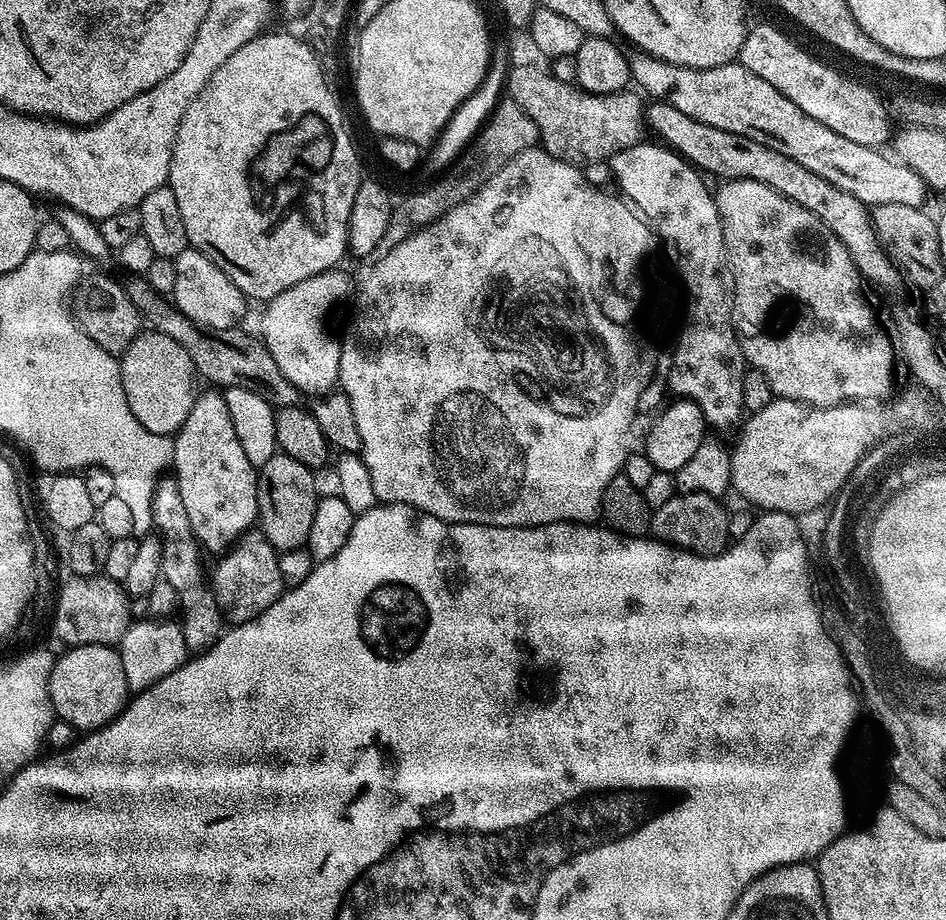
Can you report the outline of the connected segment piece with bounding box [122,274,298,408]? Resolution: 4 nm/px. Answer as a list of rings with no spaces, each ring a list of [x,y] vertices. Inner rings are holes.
[[[132,274],[127,278],[128,281],[123,281],[123,290],[130,298],[130,302],[134,302],[141,317],[147,323],[149,320],[152,323],[149,325],[155,331],[174,338],[174,342],[178,342],[178,346],[182,346],[182,350],[186,350],[186,354],[190,354],[190,362],[196,367],[197,373],[203,379],[205,376],[212,383],[209,385],[220,390],[225,388],[254,390],[276,408],[285,408],[297,403],[296,387],[289,382],[286,374],[282,374],[282,370],[278,370],[270,350],[259,335],[251,336],[248,332],[240,332],[244,330],[239,327],[226,330],[202,328],[190,318],[186,318],[186,314],[179,312],[167,295],[154,290],[154,286],[150,286],[150,282],[146,282],[143,275]]]

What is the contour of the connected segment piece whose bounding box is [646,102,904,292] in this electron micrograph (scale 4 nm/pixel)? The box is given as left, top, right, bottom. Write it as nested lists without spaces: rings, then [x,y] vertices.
[[[652,102],[646,108],[647,125],[657,132],[659,139],[673,152],[680,153],[689,164],[709,177],[720,176],[725,180],[753,180],[762,182],[778,194],[798,202],[798,206],[806,206],[810,214],[820,219],[827,231],[840,239],[847,259],[862,272],[863,276],[876,287],[886,291],[896,291],[904,279],[898,267],[893,263],[877,237],[876,228],[872,224],[871,211],[860,199],[854,198],[846,190],[826,182],[826,178],[818,178],[814,170],[806,170],[794,158],[786,158],[786,154],[778,154],[778,150],[770,150],[770,146],[762,146],[762,142],[754,142],[754,138],[746,138],[742,134],[730,134],[726,130],[718,130],[714,126],[706,126],[686,114],[682,110],[674,110],[674,106],[663,102]]]

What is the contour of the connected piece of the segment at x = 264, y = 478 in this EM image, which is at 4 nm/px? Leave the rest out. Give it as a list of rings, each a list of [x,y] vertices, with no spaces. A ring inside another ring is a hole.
[[[277,454],[258,470],[256,497],[258,498],[258,529],[277,553],[303,548],[308,543],[310,526],[314,523],[314,510],[318,499],[313,469],[298,458]]]

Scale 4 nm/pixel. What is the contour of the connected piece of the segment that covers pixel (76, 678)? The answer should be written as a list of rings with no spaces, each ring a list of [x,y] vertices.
[[[77,644],[67,651],[61,660],[59,657],[52,665],[48,683],[52,711],[76,730],[103,728],[119,716],[130,699],[130,689],[122,670],[119,651],[106,644]]]

